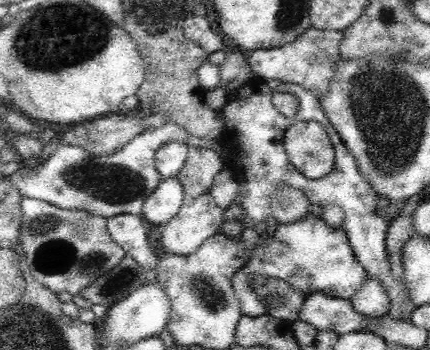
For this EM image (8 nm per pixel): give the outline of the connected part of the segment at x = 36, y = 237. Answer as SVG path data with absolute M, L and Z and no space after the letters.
M23 197L20 239L24 250L24 265L29 274L52 292L62 290L77 296L99 276L107 274L126 255L109 234L106 219L84 210L59 208L45 202Z

